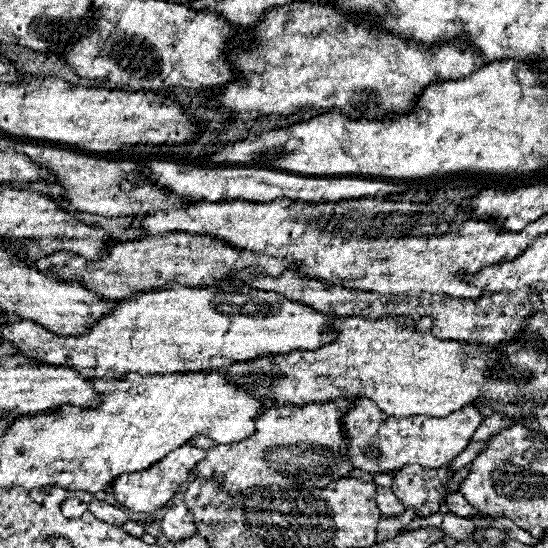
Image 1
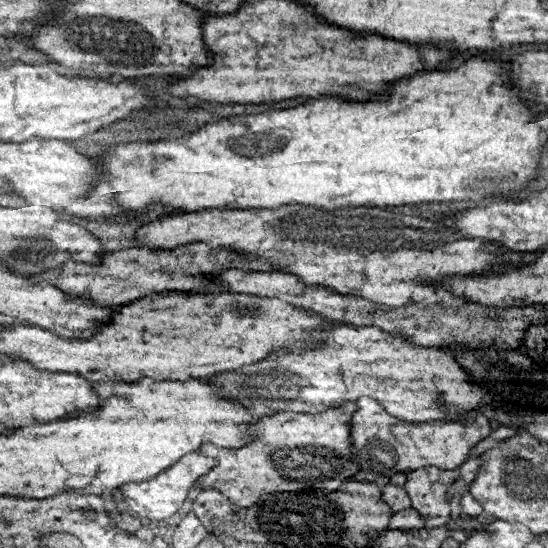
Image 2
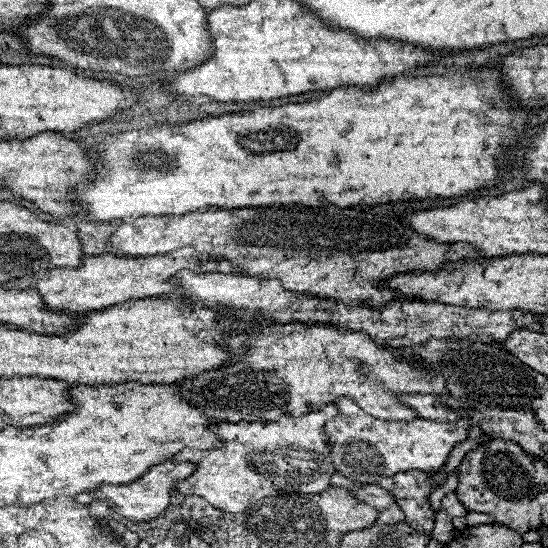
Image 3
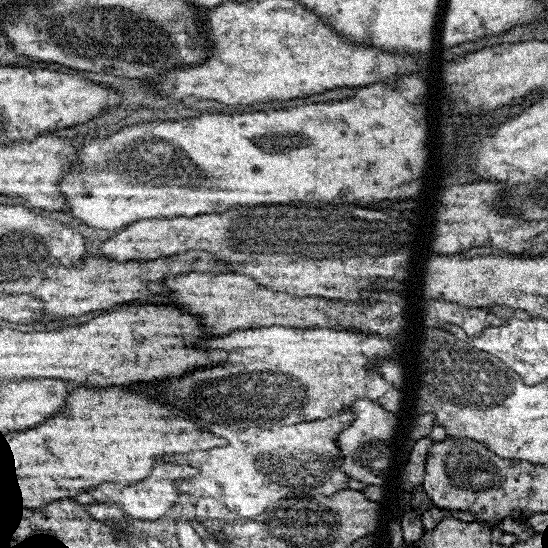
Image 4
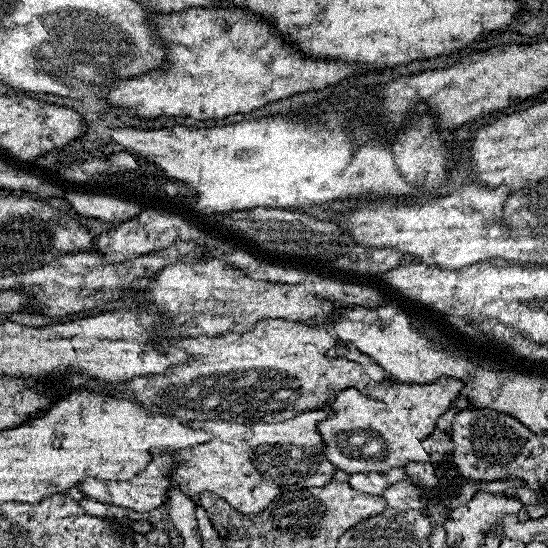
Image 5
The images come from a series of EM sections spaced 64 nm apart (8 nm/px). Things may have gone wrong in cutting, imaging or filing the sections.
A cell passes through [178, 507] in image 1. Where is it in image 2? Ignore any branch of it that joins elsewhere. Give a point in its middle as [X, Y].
[190, 532]

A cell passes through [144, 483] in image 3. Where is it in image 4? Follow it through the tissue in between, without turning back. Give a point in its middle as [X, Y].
[151, 499]

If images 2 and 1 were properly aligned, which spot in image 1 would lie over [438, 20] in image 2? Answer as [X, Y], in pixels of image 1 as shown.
[450, 28]

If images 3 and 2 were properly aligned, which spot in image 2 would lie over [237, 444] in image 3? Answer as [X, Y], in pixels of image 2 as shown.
[251, 441]

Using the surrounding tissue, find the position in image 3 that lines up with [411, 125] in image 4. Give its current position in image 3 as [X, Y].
[384, 122]

